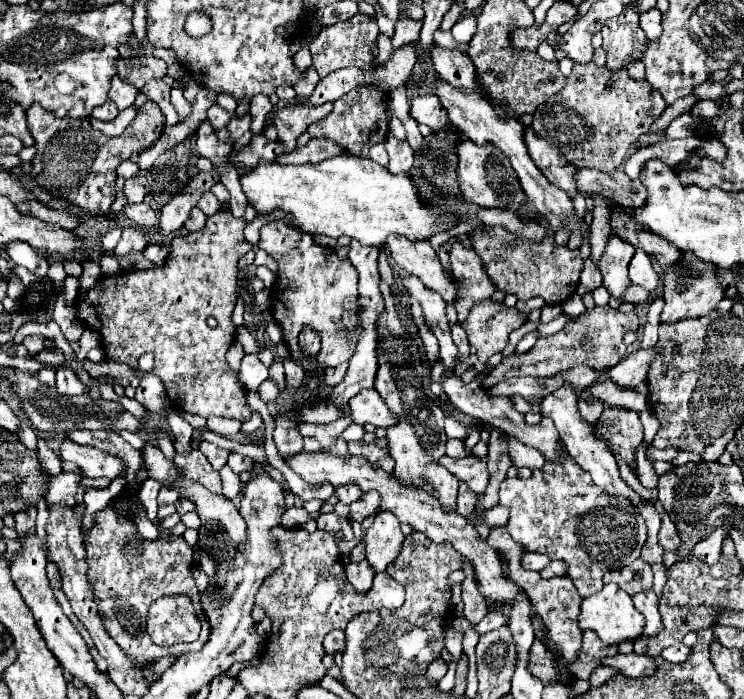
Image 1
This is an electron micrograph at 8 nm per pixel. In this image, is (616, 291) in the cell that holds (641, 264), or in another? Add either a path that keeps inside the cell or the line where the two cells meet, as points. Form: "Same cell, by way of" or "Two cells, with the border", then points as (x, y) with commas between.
Two cells, with the border (632, 283), (631, 279), (629, 278), (628, 267), (631, 263), (631, 260), (633, 259), (633, 256), (635, 255), (636, 249)

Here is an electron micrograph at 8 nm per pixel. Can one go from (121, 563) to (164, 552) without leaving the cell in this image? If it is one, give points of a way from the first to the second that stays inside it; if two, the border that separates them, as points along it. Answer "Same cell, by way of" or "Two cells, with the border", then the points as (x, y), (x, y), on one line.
Same cell, by way of (128, 581), (151, 570), (166, 558)

